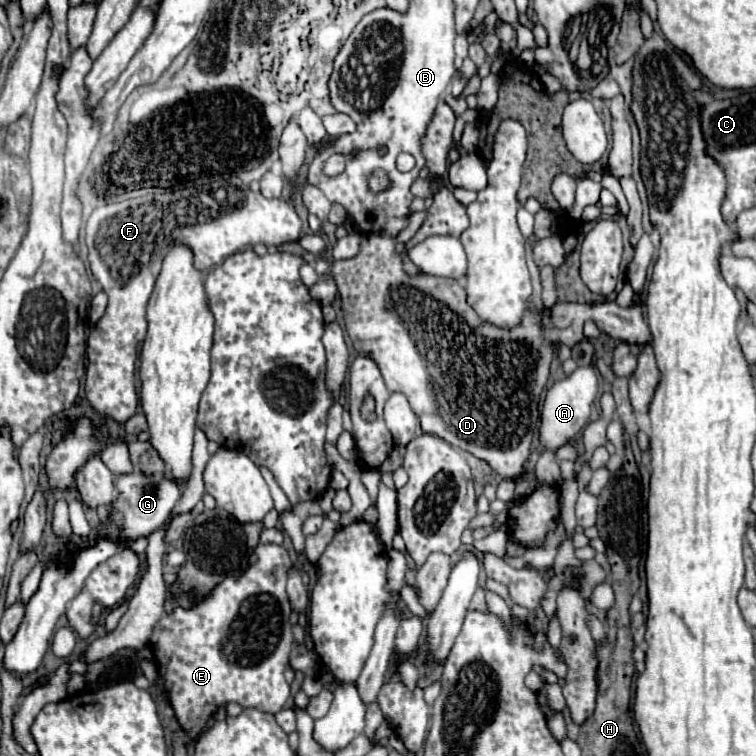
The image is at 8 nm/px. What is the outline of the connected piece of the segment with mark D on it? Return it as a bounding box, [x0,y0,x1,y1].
[330,210,648,478]

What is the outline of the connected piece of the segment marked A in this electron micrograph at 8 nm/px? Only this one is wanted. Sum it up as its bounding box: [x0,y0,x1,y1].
[538,366,598,454]

